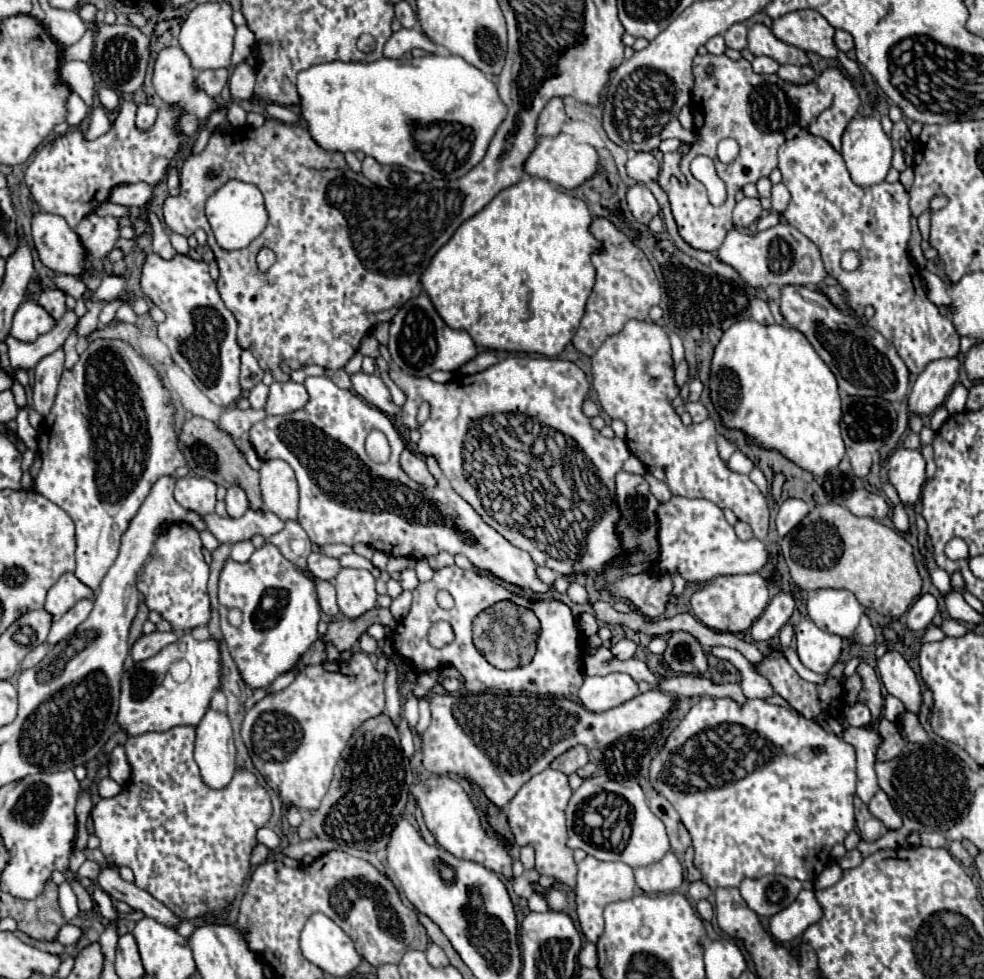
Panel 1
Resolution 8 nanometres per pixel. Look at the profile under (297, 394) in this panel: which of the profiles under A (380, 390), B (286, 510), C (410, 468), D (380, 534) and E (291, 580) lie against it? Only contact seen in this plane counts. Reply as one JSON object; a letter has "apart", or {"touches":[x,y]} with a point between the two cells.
{"A":"apart","B":"apart","C":"apart","D":{"touches":[298,409]},"E":"apart"}

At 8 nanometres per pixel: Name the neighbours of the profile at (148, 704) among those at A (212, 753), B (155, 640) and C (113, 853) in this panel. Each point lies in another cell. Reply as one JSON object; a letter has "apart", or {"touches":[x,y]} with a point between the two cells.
{"A":{"touches":[202,717]},"B":{"touches":[159,650]},"C":{"touches":[163,731]}}

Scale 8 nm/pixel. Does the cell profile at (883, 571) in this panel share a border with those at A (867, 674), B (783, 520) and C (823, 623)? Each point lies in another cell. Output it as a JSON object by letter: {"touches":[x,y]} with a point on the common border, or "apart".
{"A":"apart","B":{"touches":[795,526]},"C":{"touches":[840,589]}}

